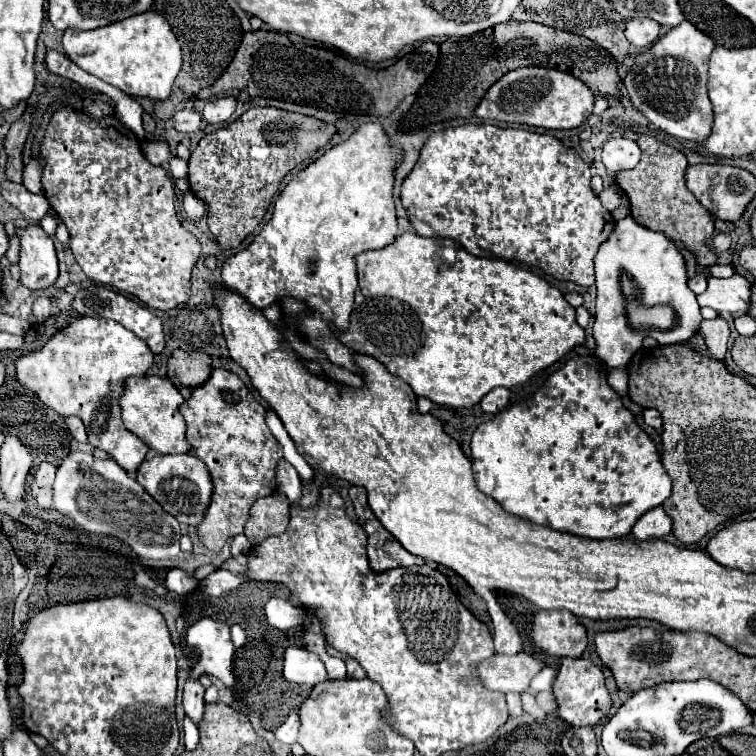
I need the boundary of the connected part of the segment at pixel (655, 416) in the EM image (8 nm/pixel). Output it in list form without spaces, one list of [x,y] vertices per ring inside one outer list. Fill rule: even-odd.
[[[645,409],[645,411],[643,411],[643,421],[645,421],[649,427],[655,427],[655,429],[661,429],[661,425],[663,425],[661,413],[659,413],[657,409]]]

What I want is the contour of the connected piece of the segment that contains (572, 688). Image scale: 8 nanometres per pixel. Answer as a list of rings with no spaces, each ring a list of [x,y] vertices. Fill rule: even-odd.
[[[561,659],[559,675],[553,685],[553,693],[559,705],[559,715],[573,727],[593,727],[597,725],[611,709],[611,695],[605,687],[603,671],[589,659]]]

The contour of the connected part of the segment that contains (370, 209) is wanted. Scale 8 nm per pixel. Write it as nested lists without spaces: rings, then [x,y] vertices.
[[[363,123],[349,139],[327,149],[321,157],[293,175],[293,179],[275,201],[273,217],[253,239],[253,243],[247,245],[243,251],[233,253],[225,261],[223,283],[229,289],[239,291],[243,297],[247,297],[247,301],[257,309],[269,307],[277,299],[277,295],[285,297],[285,293],[291,293],[291,297],[305,301],[311,307],[311,315],[299,315],[304,340],[327,353],[329,361],[333,361],[335,365],[359,373],[353,363],[351,349],[341,345],[339,339],[333,335],[333,331],[329,329],[329,321],[335,321],[339,329],[347,327],[357,289],[355,255],[367,249],[383,249],[391,245],[397,237],[393,181],[395,171],[403,161],[403,149],[395,147],[389,141],[385,129],[379,123]]]

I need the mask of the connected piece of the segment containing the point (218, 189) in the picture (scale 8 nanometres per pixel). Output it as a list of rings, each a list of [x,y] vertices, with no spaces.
[[[251,107],[229,127],[223,127],[215,133],[205,135],[199,141],[199,145],[191,151],[189,185],[191,185],[191,193],[209,207],[207,223],[211,233],[219,241],[219,245],[223,249],[237,249],[241,241],[247,235],[251,235],[255,227],[261,223],[283,177],[297,165],[309,163],[313,157],[311,153],[317,153],[319,149],[323,149],[333,135],[335,135],[335,127],[329,123],[323,123],[307,115],[281,111],[275,107]]]

